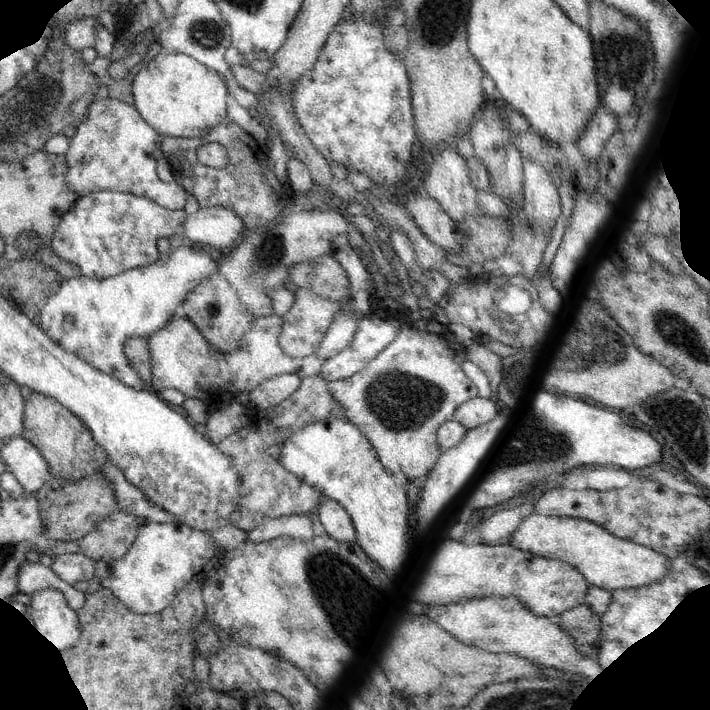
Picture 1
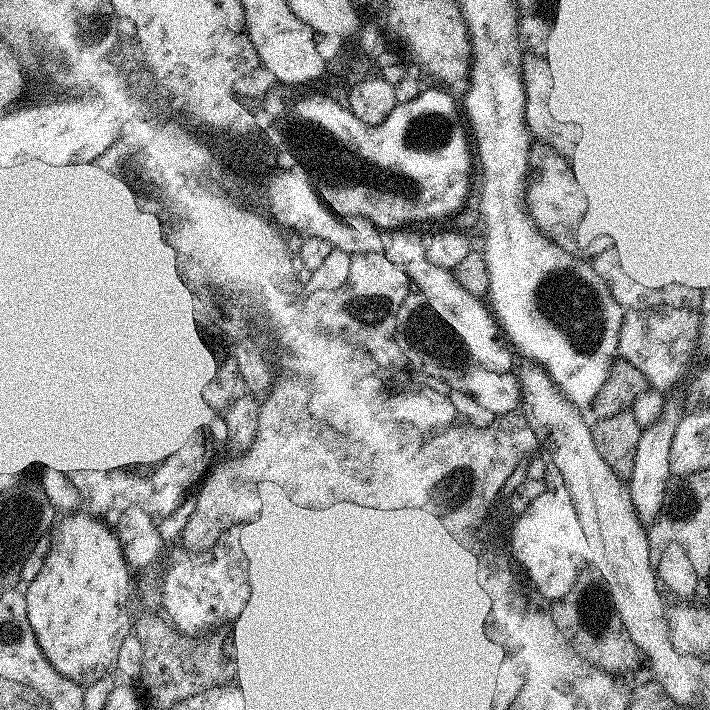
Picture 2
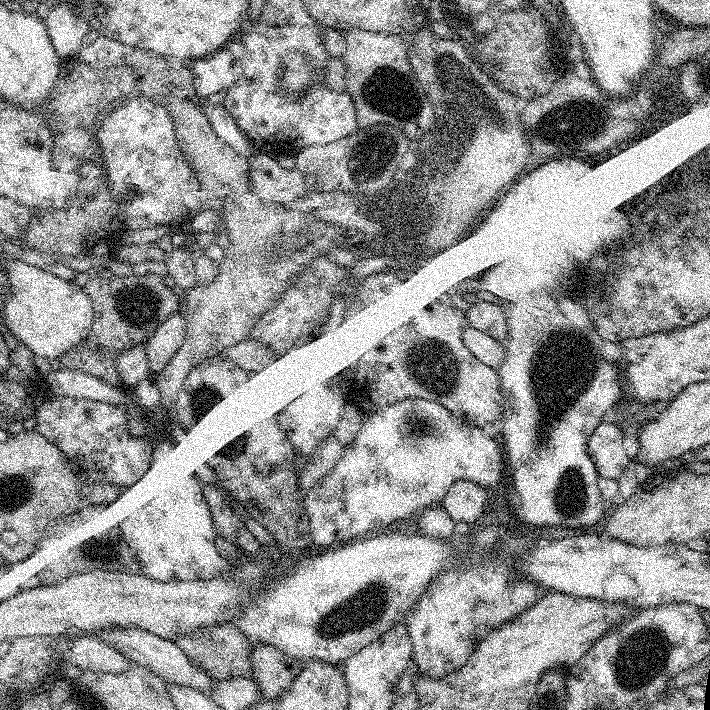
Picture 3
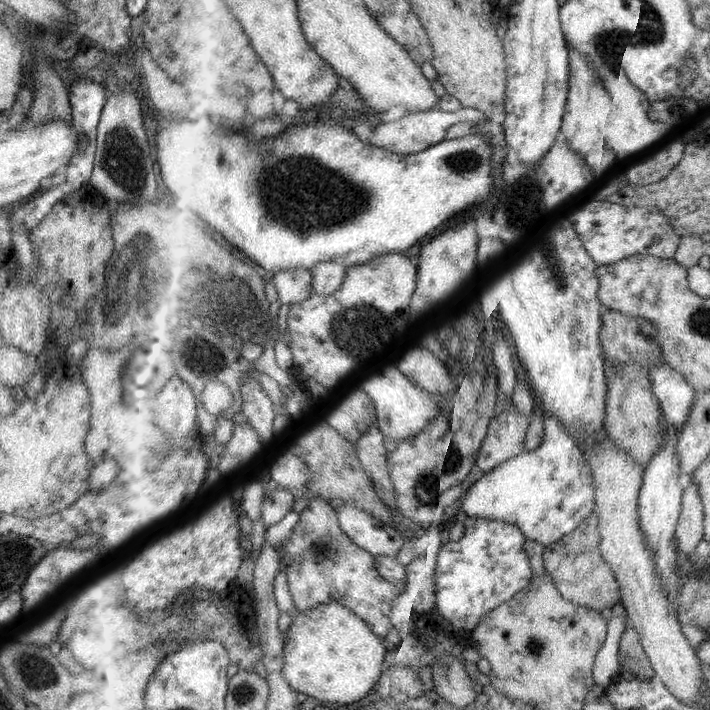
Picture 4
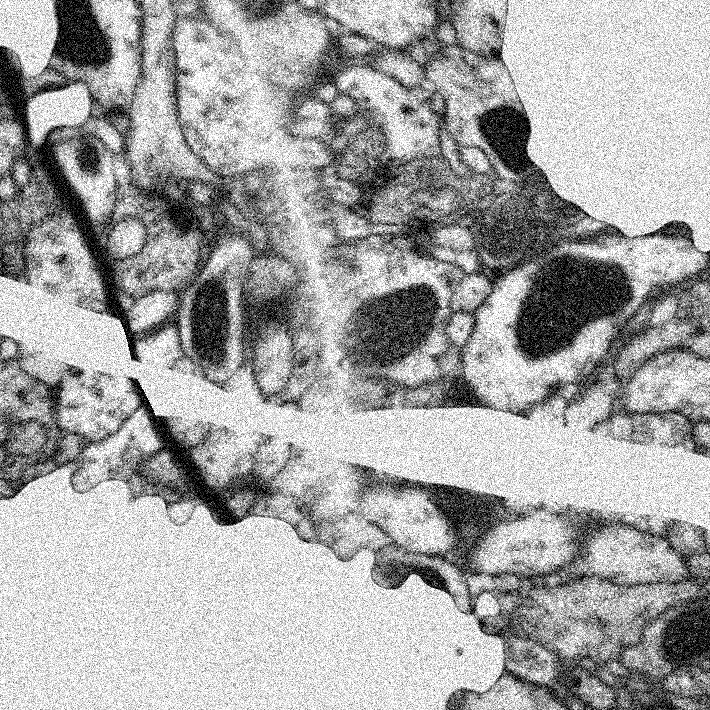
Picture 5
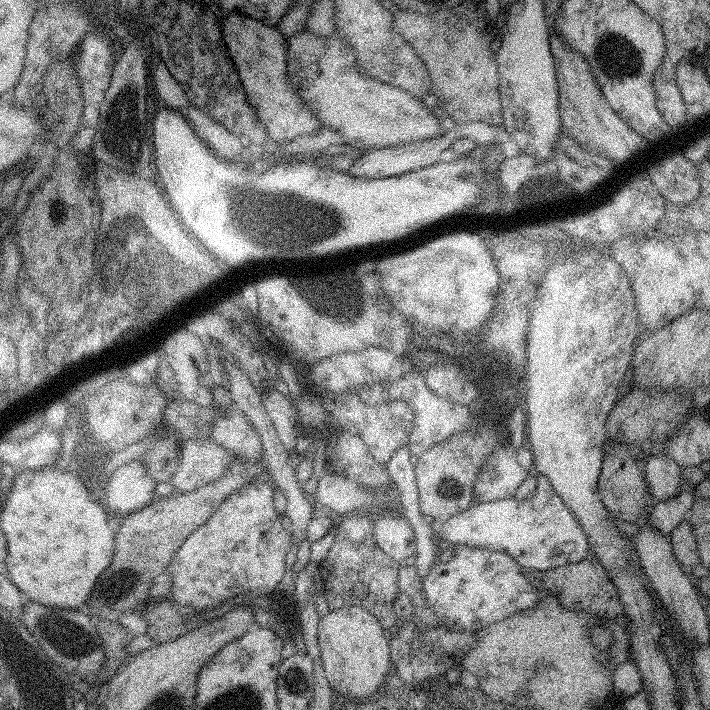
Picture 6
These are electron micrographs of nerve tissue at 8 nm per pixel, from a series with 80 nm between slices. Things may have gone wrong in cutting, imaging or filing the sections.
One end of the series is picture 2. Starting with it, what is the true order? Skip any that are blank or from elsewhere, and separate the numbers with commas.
2, 3, 4, 6, 1, 5

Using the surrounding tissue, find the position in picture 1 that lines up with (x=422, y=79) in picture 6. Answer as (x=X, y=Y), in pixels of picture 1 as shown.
(x=448, y=627)

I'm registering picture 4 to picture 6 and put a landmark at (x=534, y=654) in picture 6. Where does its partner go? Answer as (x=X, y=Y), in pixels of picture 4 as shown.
(x=533, y=639)

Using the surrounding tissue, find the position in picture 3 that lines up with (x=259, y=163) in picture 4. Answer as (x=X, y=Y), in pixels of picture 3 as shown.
(x=565, y=310)

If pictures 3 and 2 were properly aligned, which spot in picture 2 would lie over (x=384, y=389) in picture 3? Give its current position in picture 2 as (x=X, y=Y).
(x=395, y=356)

